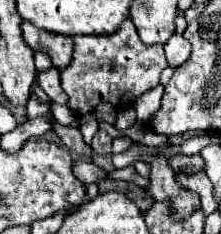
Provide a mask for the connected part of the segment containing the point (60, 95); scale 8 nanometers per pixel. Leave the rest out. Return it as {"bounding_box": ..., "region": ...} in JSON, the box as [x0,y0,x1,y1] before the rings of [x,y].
{"bounding_box":[38,69,68,105],"region":[[[48,69],[44,73],[38,75],[40,87],[44,89],[44,93],[58,105],[68,105],[68,95],[64,93],[62,85],[60,85],[60,71],[58,69]]]}

